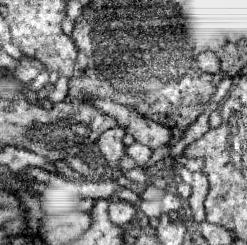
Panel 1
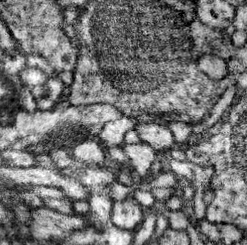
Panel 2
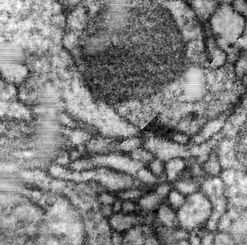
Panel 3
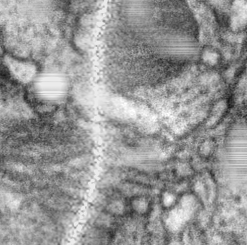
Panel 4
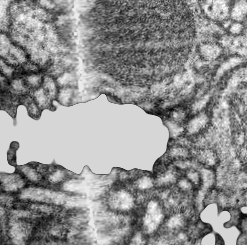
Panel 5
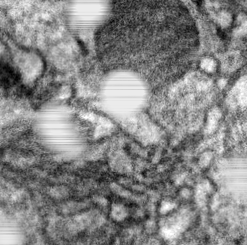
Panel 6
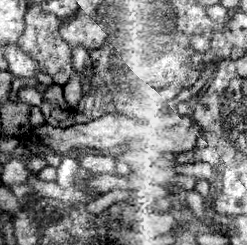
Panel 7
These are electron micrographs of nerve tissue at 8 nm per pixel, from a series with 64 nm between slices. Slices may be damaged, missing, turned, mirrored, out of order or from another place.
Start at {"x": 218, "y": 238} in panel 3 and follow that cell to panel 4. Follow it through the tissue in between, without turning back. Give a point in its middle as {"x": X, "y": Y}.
{"x": 215, "y": 242}

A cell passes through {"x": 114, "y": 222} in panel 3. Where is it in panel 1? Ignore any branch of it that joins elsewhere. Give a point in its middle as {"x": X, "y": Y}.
{"x": 57, "y": 231}

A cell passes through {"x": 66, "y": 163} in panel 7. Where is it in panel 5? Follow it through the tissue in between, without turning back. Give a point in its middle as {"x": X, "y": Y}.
{"x": 55, "y": 178}

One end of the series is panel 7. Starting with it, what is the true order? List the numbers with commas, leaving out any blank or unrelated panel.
7, 5, 2, 1, 6, 4, 3

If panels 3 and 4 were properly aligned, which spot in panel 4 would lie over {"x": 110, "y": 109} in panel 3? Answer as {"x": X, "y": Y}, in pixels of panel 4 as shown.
{"x": 117, "y": 93}

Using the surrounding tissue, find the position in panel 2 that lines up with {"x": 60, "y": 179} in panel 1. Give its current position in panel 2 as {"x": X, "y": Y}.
{"x": 58, "y": 180}

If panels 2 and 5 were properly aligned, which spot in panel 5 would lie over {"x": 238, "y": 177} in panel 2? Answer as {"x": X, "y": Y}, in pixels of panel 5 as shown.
{"x": 240, "y": 172}

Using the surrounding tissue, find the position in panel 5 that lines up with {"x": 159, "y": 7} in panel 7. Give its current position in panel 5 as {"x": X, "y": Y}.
{"x": 177, "y": 15}

